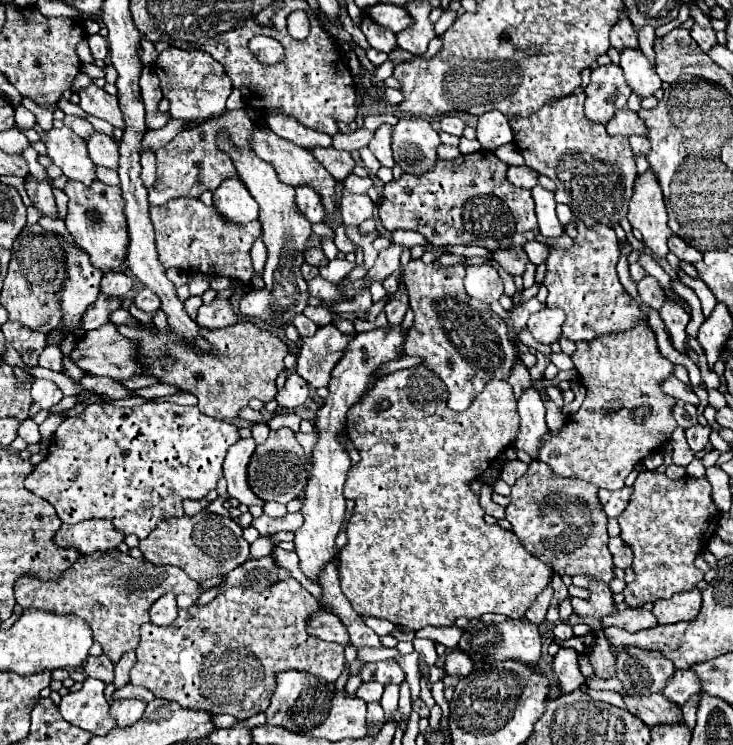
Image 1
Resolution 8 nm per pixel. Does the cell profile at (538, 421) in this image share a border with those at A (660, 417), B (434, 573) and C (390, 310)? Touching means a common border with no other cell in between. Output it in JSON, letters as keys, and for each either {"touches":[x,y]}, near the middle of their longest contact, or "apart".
{"A":{"touches":[540,443]},"B":{"touches":[519,421]},"C":"apart"}

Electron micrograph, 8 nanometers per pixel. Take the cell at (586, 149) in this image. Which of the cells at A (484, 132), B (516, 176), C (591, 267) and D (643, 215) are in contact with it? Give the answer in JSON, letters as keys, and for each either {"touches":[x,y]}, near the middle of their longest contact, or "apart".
{"A":{"touches":[511,129]},"B":{"touches":[532,167]},"C":{"touches":[592,225]},"D":{"touches":[631,195]}}

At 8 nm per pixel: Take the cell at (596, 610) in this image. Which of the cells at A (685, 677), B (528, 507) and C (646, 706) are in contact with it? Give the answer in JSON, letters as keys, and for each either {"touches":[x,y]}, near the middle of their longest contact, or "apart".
{"A":"apart","B":{"touches":[591,576]},"C":"apart"}

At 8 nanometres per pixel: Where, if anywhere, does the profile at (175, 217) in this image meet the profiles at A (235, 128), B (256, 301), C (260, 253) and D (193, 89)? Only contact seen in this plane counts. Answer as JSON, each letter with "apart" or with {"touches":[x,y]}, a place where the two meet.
{"A":{"touches":[173,199]},"B":{"touches":[261,226]},"C":{"touches":[250,254]},"D":"apart"}

